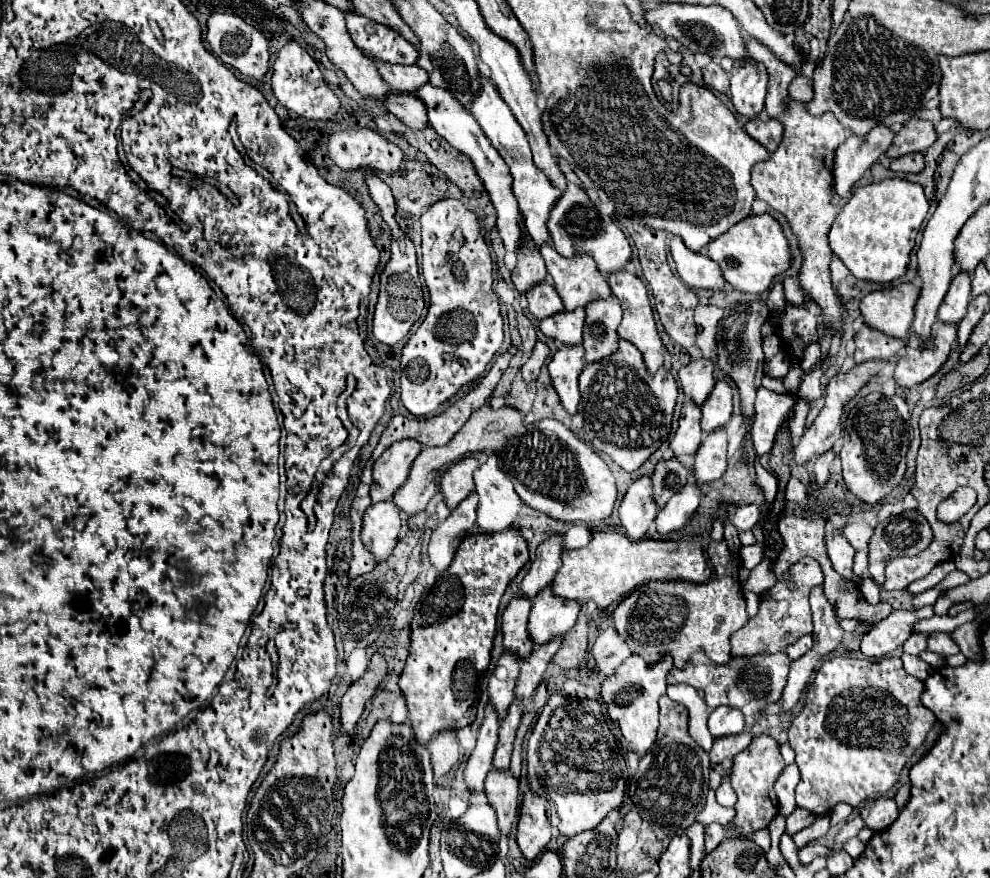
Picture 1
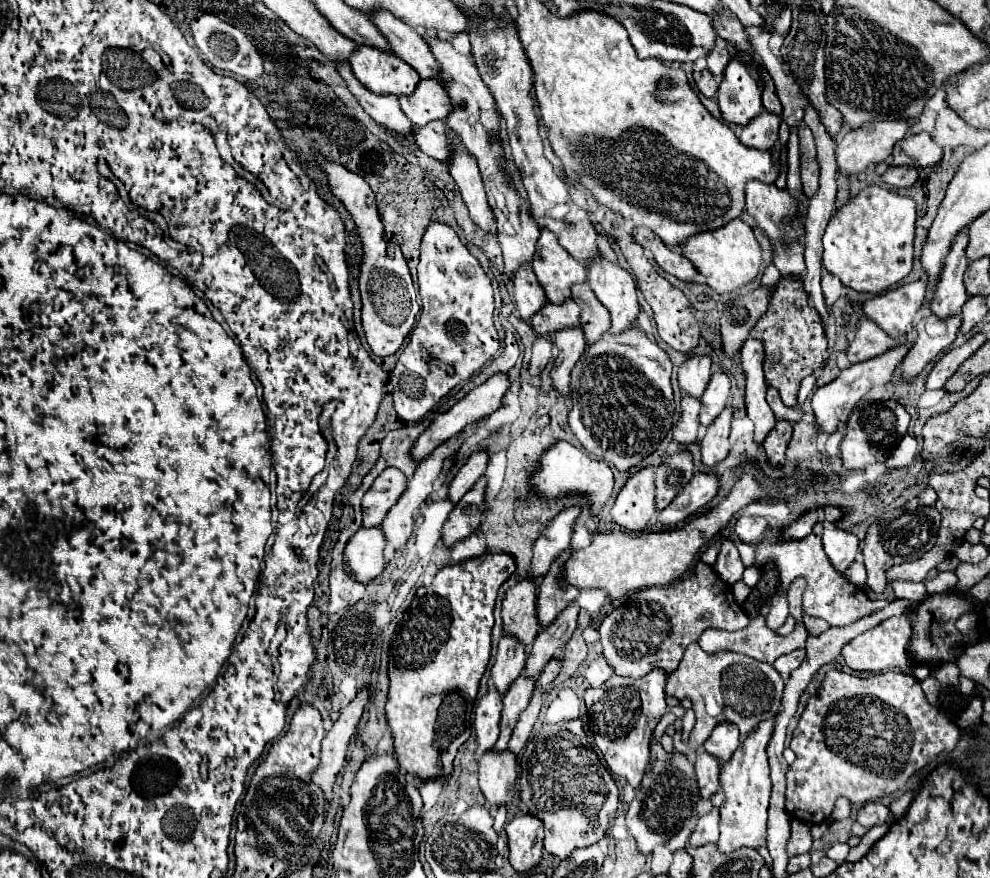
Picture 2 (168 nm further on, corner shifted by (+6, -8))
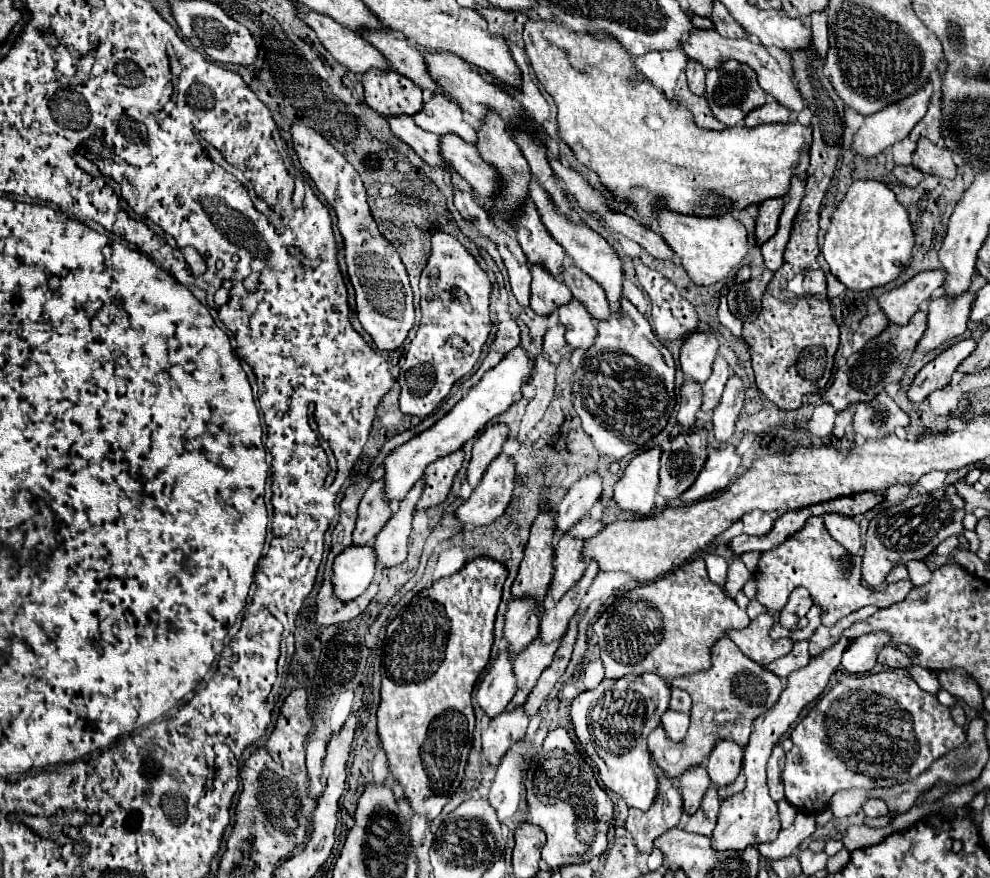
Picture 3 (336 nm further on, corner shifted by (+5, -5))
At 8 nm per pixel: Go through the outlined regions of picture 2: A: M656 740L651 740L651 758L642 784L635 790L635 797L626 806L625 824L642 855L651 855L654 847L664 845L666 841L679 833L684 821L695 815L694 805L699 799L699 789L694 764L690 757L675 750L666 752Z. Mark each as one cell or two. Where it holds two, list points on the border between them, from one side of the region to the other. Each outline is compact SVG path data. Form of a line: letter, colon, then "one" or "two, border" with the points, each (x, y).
A: one

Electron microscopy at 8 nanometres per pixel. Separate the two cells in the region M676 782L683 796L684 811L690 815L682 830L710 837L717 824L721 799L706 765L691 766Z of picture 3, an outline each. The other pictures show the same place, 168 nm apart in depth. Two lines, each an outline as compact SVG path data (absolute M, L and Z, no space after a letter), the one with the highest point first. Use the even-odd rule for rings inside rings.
M706 765L691 766L691 769L684 770L676 782L683 796L684 811L693 815L701 807L707 789L712 786Z
M712 785L707 789L707 793L705 793L701 801L701 807L693 815L689 816L687 824L682 830L692 834L711 836L711 833L715 830L720 809L721 799L717 789L716 785Z

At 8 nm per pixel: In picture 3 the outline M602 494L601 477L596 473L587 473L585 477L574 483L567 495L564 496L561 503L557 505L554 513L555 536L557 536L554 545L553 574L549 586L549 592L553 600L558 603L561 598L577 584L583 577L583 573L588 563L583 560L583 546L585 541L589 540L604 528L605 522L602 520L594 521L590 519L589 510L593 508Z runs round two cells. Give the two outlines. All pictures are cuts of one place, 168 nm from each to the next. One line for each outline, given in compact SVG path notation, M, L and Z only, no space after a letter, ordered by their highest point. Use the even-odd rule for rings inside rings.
M587 473L574 483L554 513L555 536L566 534L575 524L582 521L602 494L601 477Z
M586 515L566 534L557 536L554 545L553 574L549 592L558 603L561 598L583 577L588 563L583 560L583 546L604 528L605 522L594 521Z

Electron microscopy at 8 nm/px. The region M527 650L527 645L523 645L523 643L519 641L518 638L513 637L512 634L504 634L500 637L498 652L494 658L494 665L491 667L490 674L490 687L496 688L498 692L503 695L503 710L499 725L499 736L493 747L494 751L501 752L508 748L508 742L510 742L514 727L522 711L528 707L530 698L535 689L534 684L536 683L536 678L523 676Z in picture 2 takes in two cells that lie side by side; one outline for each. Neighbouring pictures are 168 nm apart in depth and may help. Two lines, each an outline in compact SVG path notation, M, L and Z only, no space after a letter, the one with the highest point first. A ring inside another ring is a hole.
M504 634L498 643L490 674L490 687L496 688L503 696L515 678L523 675L527 659L527 645L523 645L512 634Z
M520 675L511 682L510 688L504 693L499 736L493 747L494 751L501 752L508 748L514 727L522 711L529 705L535 683L536 678Z

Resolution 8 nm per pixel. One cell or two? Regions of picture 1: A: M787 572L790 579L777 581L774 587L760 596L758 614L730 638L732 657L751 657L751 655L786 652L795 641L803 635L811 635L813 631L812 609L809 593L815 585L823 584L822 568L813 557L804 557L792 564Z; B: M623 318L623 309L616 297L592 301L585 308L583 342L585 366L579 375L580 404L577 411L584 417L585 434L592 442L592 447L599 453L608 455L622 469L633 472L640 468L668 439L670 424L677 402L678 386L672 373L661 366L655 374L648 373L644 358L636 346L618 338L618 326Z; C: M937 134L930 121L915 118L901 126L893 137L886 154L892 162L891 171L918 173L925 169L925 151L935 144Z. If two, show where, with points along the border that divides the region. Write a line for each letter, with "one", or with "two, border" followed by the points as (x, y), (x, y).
A: one
B: two, border (619, 339), (614, 352), (600, 360), (585, 364)
C: two, border (924, 154), (916, 151), (891, 159)

